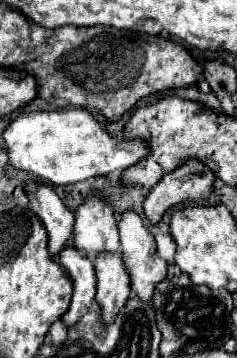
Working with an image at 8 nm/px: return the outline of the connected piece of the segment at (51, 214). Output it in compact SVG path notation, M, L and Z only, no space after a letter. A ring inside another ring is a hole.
M26 181L22 183L22 187L30 199L30 209L42 219L48 231L48 249L52 257L58 259L58 253L62 251L62 247L70 243L74 215L54 193L52 187L40 185L36 181Z

